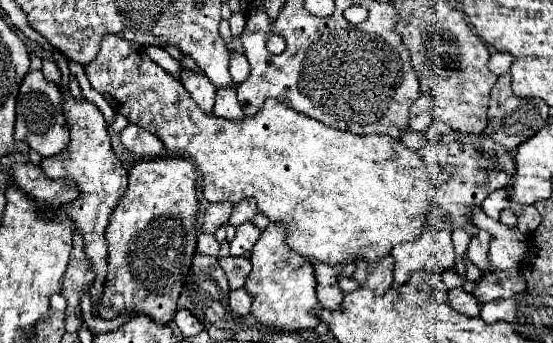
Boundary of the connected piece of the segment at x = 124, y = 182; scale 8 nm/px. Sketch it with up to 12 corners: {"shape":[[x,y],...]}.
{"shape":[[62,91],[66,151],[44,157],[50,179],[80,197],[56,207],[84,237],[96,273],[106,277],[106,227],[128,187],[100,109]]}

